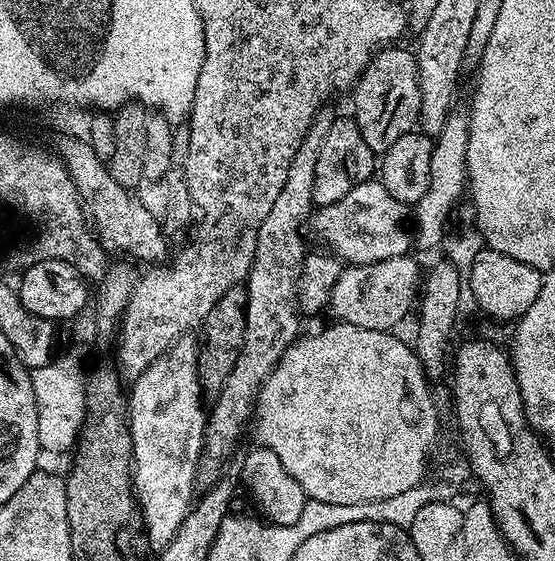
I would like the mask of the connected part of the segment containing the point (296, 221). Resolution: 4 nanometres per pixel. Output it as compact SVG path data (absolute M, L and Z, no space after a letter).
M329 105L322 107L313 118L313 124L303 137L303 145L299 145L295 153L295 161L291 161L291 169L287 171L287 182L283 185L279 198L275 201L275 205L271 205L271 213L263 217L263 225L259 229L259 241L255 249L255 261L247 280L249 293L247 333L243 337L243 349L239 353L239 361L235 361L235 369L231 369L231 377L227 377L227 385L223 385L220 394L212 400L213 407L211 403L207 411L195 478L198 488L208 489L217 484L221 472L234 458L233 450L241 439L241 418L248 411L250 414L254 410L261 386L265 384L285 350L298 338L299 311L295 306L295 300L298 298L298 283L307 254L305 239L301 236L301 227L303 231L315 207L313 202L315 164L319 161L319 149L323 149L323 141L327 138L327 132L331 129L335 118L335 112L331 107Z

